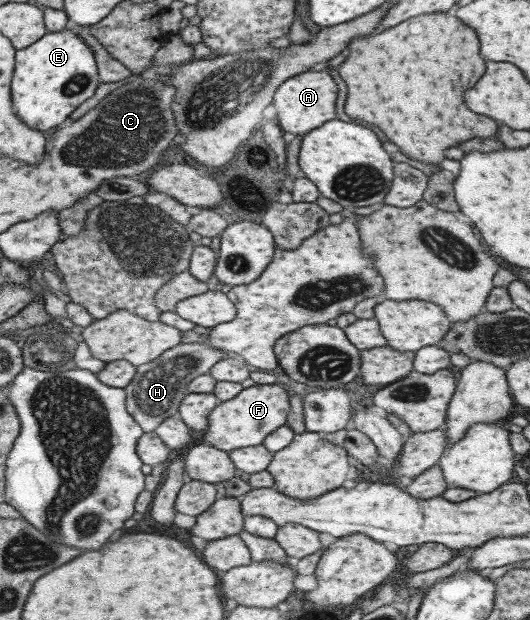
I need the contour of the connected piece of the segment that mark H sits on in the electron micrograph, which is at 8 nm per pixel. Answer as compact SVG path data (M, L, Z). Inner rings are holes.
M199 342L191 344L176 344L173 348L160 354L154 361L146 362L135 368L135 374L129 384L123 388L125 393L125 408L131 418L140 426L143 433L155 430L155 426L169 416L178 416L177 407L184 396L185 385L193 378L201 376L218 360L233 354L205 346Z

